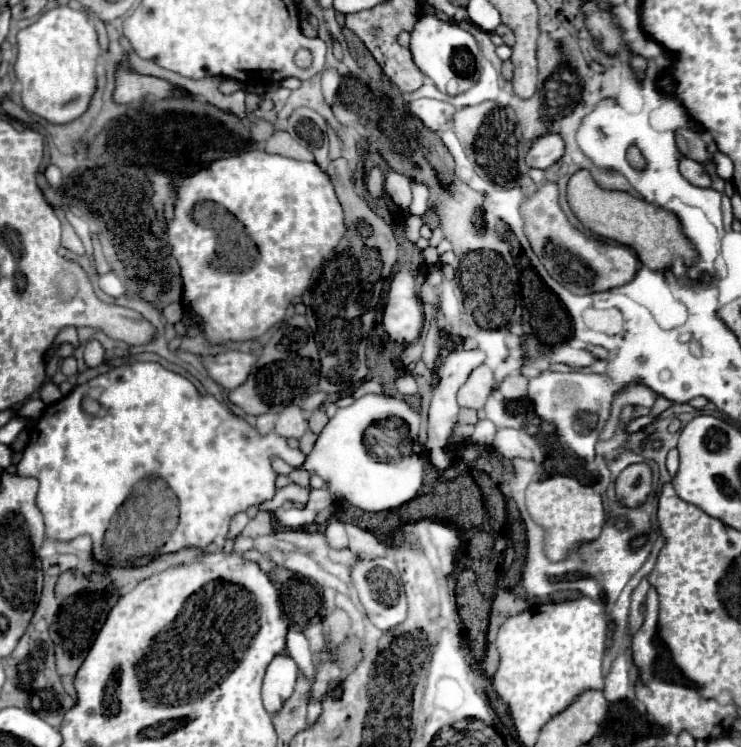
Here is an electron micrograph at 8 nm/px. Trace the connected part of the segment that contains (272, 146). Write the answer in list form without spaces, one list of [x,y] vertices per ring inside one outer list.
[[[276,131],[268,141],[266,141],[266,153],[290,157],[290,159],[300,159],[300,161],[314,161],[314,155],[306,151],[296,139],[292,139],[286,131]]]

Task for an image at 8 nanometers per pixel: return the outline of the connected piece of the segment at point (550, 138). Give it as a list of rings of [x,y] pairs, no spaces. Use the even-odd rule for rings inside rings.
[[[546,133],[532,143],[526,155],[526,165],[536,169],[548,169],[552,163],[556,163],[562,157],[562,153],[564,153],[564,143],[560,135]]]

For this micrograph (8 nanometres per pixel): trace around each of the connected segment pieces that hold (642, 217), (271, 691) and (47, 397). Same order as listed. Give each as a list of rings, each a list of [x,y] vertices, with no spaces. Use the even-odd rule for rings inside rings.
[[[586,169],[576,171],[570,177],[568,187],[566,187],[566,197],[568,197],[568,205],[572,213],[578,217],[578,221],[584,227],[588,227],[598,237],[604,237],[604,239],[610,239],[610,241],[616,241],[620,245],[634,249],[642,265],[646,265],[648,269],[656,273],[672,271],[672,263],[678,257],[684,259],[686,269],[696,267],[700,261],[700,253],[682,231],[680,219],[676,215],[644,199],[632,197],[626,191],[608,191],[608,189],[598,187],[598,183],[592,179],[592,175]]]
[[[276,655],[268,669],[266,669],[266,677],[264,677],[264,685],[262,685],[262,699],[264,699],[264,707],[272,713],[278,711],[282,707],[282,703],[292,695],[294,691],[294,683],[298,677],[298,665],[296,661],[288,655]]]
[[[46,381],[40,389],[40,399],[50,405],[50,403],[56,403],[58,399],[62,399],[62,391],[58,389],[58,385],[54,385],[52,381]]]

